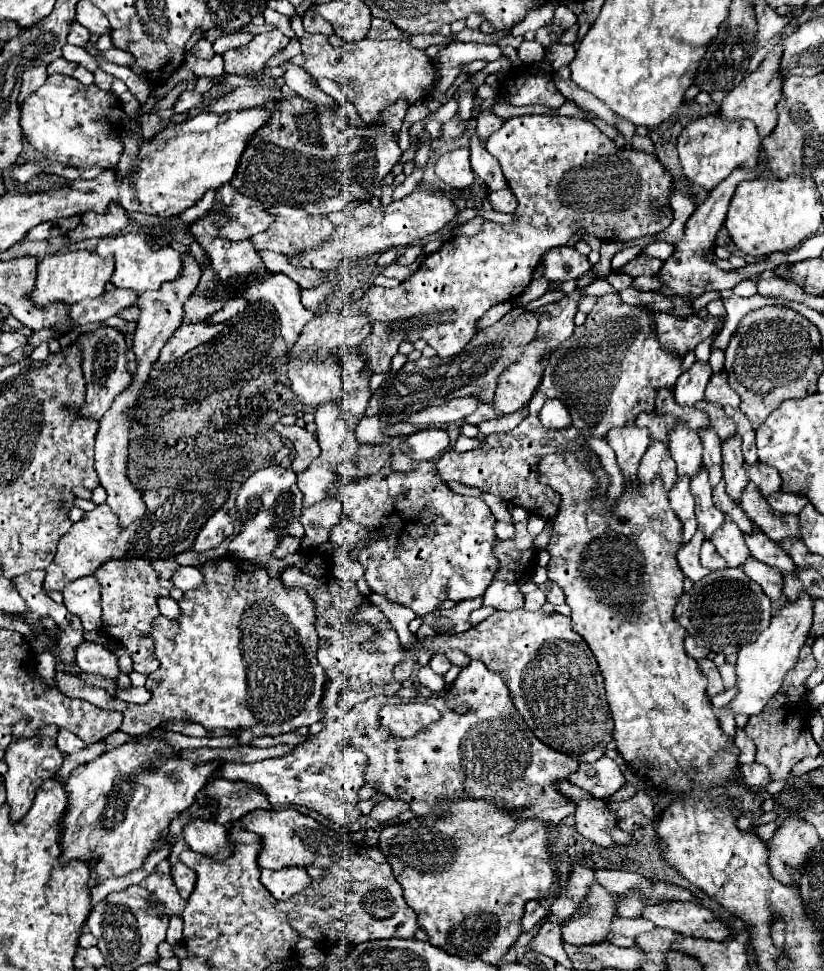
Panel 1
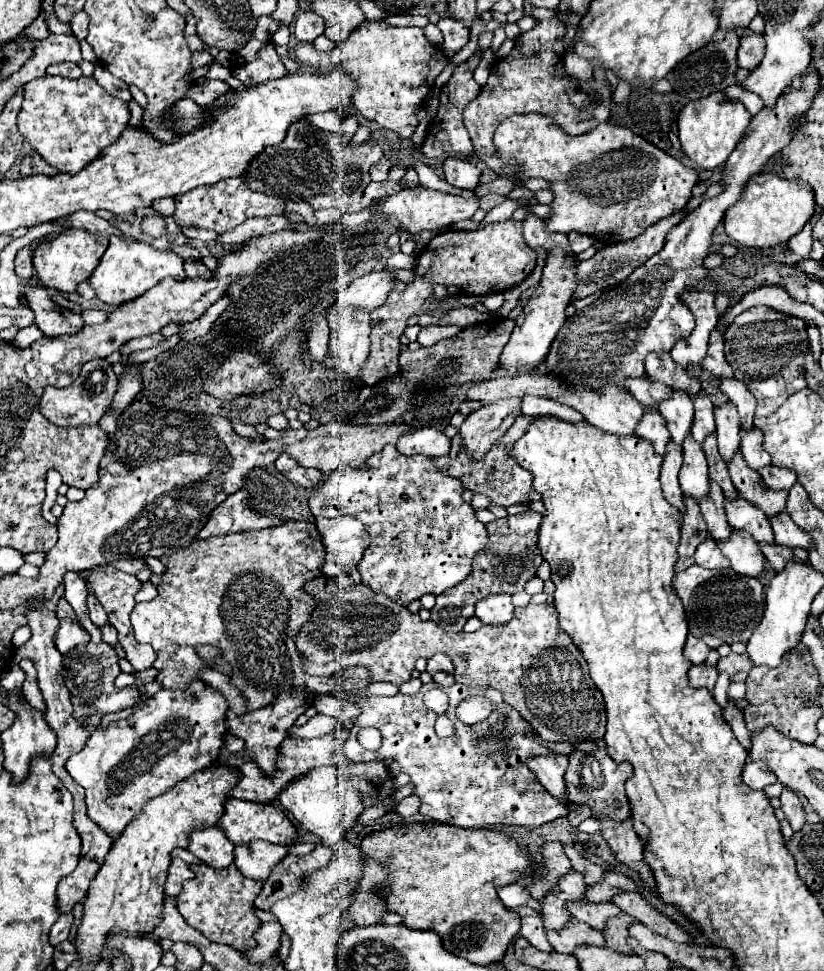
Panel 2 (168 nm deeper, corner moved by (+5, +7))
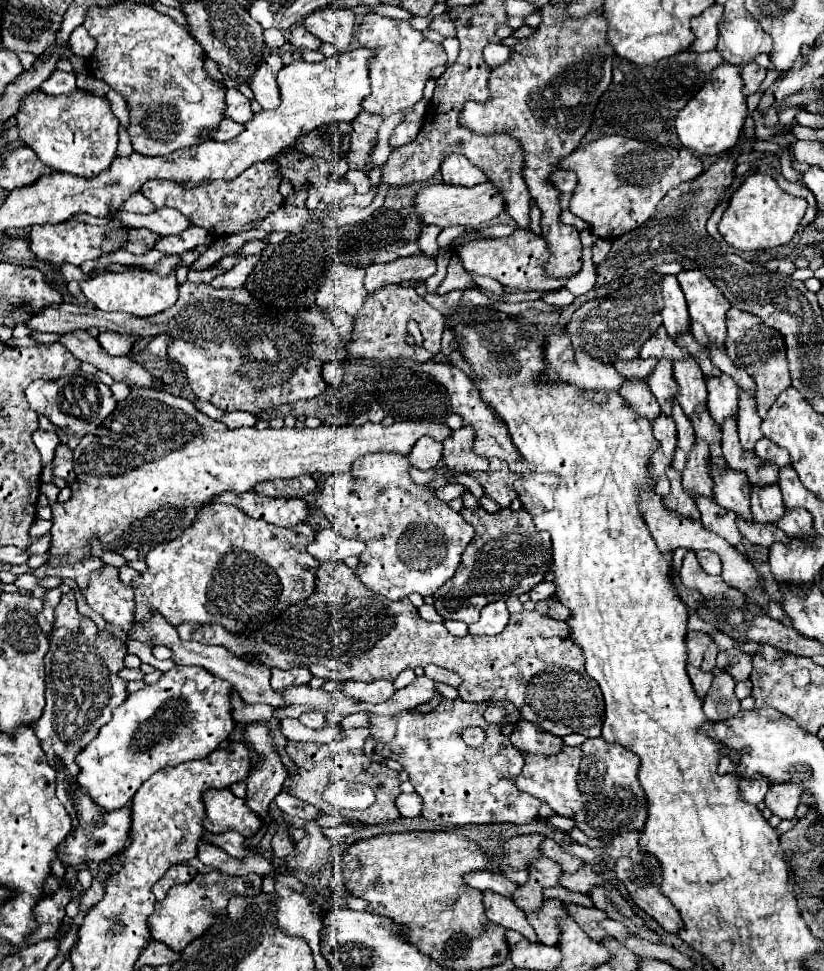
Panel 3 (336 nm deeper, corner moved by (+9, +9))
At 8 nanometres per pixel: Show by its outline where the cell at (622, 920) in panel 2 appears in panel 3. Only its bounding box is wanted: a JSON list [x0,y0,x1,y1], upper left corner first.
[563,904,605,942]

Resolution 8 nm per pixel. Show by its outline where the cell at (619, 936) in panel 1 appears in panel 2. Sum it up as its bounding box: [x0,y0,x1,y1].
[569,902,621,932]

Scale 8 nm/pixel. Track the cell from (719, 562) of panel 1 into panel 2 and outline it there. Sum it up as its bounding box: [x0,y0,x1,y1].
[695,538,729,570]

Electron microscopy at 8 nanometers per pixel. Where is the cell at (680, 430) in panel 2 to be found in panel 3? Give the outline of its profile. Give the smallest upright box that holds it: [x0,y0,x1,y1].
[647,358,677,414]

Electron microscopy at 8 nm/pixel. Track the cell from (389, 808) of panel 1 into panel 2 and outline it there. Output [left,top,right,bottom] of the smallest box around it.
[395,796,419,818]

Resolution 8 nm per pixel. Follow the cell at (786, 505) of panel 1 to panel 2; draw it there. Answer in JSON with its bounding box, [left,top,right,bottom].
[759,466,797,490]

